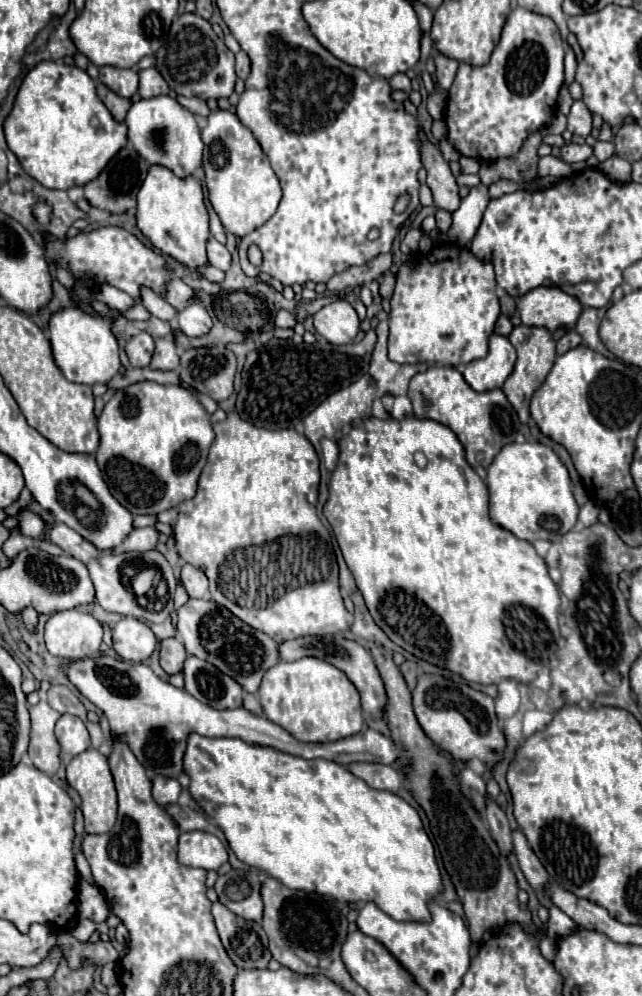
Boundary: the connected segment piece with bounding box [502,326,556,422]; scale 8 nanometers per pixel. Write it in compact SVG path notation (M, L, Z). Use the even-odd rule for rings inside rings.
M516 326L510 332L508 340L516 348L518 360L516 360L516 366L514 366L512 374L504 382L502 390L504 390L506 398L510 400L510 404L514 406L514 410L518 412L518 418L522 422L528 422L528 418L530 418L530 412L528 412L530 398L532 398L534 390L546 380L548 372L554 366L554 360L556 360L556 340L552 338L552 334L550 334L548 328L536 328L536 326Z

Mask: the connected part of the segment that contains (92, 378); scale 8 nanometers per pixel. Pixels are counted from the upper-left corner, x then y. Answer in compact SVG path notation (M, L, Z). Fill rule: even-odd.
M64 306L50 316L50 344L52 356L66 380L76 384L108 384L120 370L120 346L116 334L112 332L114 316L90 314L80 306Z

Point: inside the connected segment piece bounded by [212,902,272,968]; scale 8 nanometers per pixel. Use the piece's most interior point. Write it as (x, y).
(245, 942)

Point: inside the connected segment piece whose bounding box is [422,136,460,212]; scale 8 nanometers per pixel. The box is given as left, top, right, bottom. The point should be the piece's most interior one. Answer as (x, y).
(441, 180)

